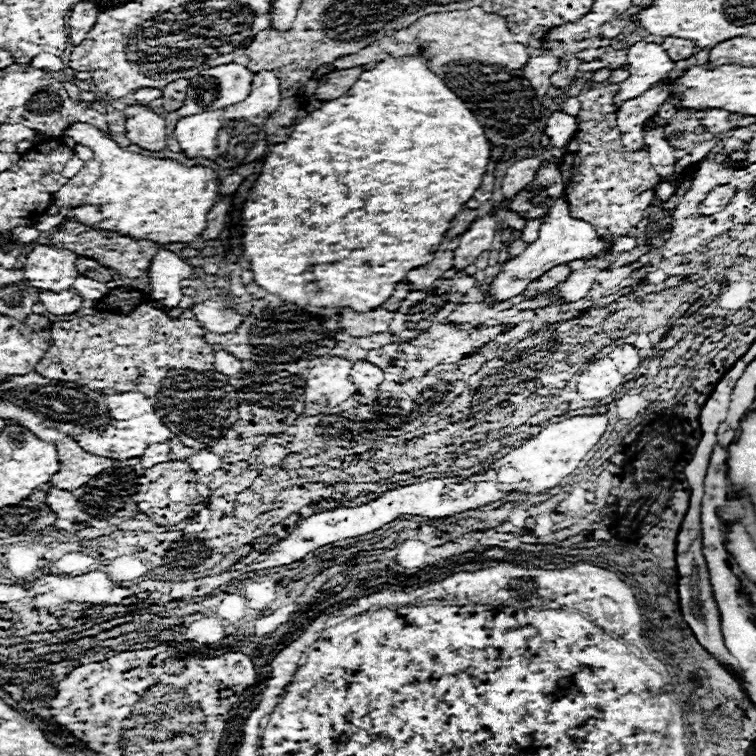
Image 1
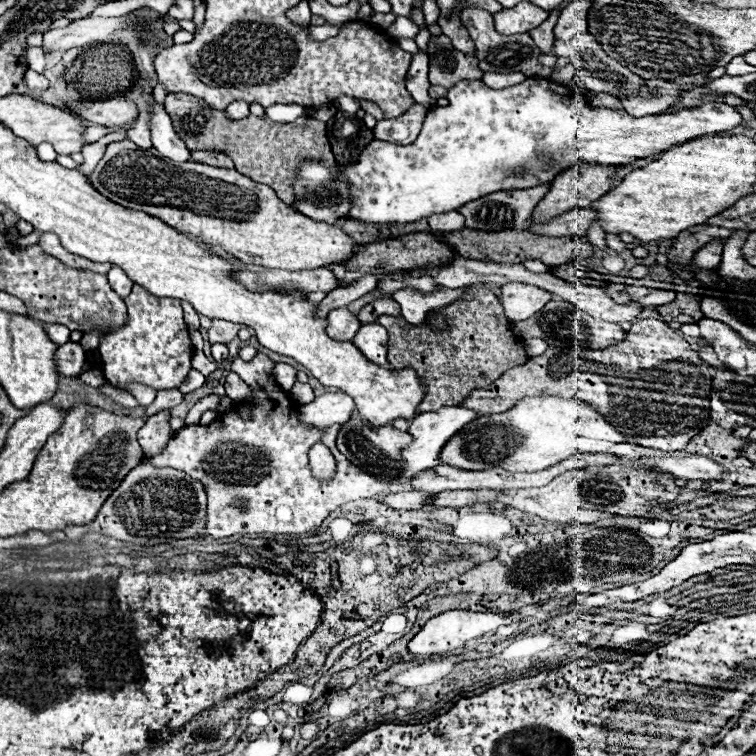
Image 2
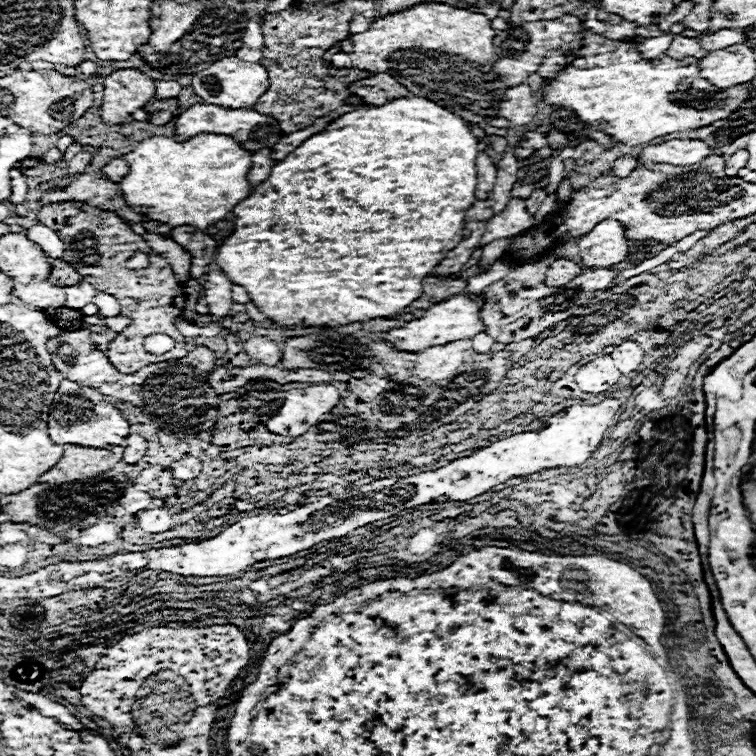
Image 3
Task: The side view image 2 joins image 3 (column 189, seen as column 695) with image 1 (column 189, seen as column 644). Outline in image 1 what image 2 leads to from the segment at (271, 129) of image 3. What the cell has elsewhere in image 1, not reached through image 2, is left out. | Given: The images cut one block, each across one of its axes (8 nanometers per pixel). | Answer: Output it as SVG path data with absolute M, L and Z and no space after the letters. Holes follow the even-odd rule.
M262 70L256 72L252 80L252 92L246 100L232 104L228 108L180 118L174 128L174 138L188 158L208 158L224 168L244 166L248 162L258 160L266 152L268 142L264 140L266 138L264 120L278 108L278 104L280 104L280 82L272 72Z

